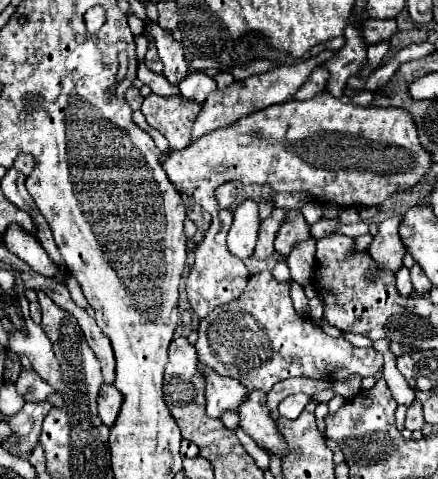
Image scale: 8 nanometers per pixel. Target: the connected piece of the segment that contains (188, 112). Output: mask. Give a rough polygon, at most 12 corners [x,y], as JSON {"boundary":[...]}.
{"boundary":[[150,93],[140,111],[170,149],[192,141],[200,103]]}

